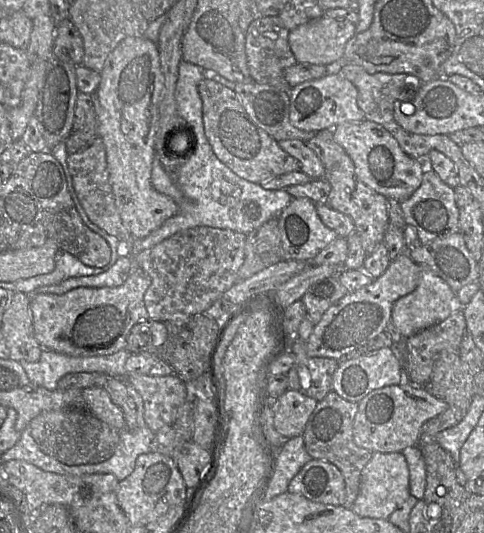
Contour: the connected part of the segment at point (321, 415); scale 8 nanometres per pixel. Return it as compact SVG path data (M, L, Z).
M330 391L317 403L302 435L306 451L312 459L328 461L342 472L346 484L346 500L343 506L347 508L352 508L359 494L362 470L373 455L372 452L358 447L354 442L353 423L357 411L358 403L347 401L335 391Z

